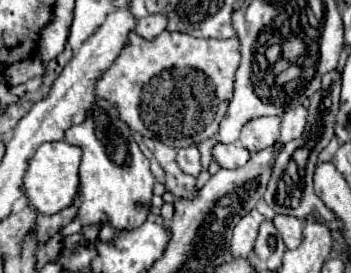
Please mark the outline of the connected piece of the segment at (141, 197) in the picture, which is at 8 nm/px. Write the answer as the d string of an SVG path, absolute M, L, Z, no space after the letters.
M104 108L92 110L84 124L68 130L66 142L82 148L82 164L78 190L80 208L76 218L60 230L64 238L80 232L84 226L102 228L104 224L110 224L116 232L134 230L146 222L148 214L158 212L152 206L152 190L156 180L150 172L150 162L136 146L128 124L120 122L116 114L108 114Z

